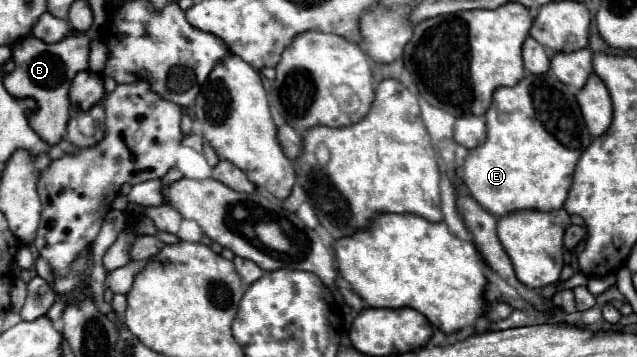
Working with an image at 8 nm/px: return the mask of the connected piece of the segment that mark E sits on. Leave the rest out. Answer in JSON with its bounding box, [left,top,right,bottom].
[462,73,592,217]

